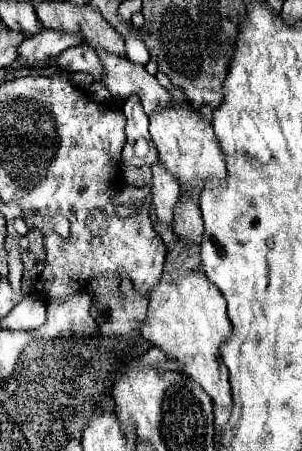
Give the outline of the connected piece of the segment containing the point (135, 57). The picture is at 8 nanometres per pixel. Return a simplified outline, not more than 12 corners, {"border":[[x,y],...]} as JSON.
{"border":[[136,28],[126,38],[126,56],[146,66],[150,60]]}

